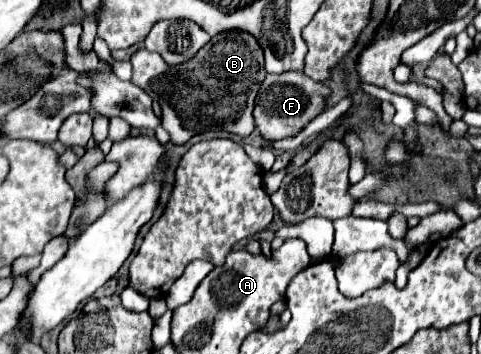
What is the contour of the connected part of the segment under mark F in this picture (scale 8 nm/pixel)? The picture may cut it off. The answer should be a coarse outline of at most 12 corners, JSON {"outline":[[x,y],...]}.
{"outline":[[265,76],[255,126],[267,140],[295,136],[323,108],[315,80]]}

